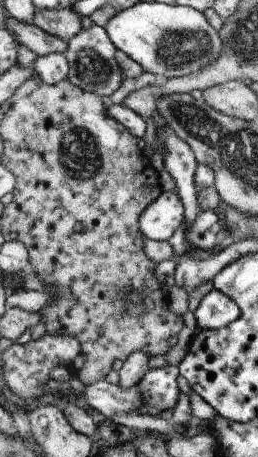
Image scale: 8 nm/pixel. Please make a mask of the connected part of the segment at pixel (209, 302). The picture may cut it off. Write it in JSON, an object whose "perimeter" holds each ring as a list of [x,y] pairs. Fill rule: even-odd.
{"perimeter":[[[214,288],[200,302],[194,312],[196,329],[219,329],[241,315],[241,308],[227,295]]]}

